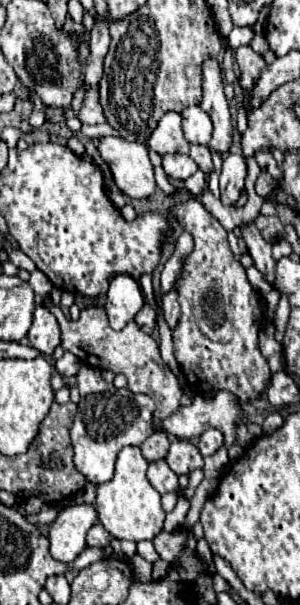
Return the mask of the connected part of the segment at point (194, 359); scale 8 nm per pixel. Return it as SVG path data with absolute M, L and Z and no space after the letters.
M196 199L176 203L172 215L194 239L194 249L176 277L178 303L182 309L180 323L172 333L176 359L188 379L188 387L196 395L228 389L246 403L266 389L272 375L258 349L258 331L260 325L264 325L260 295L248 283L240 261L234 261L224 227L202 203Z

